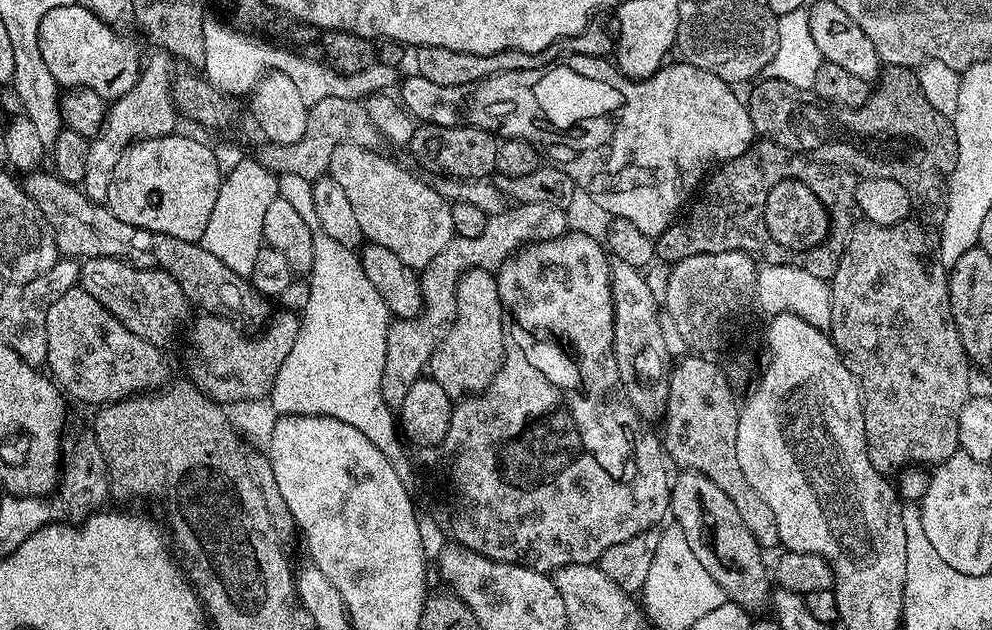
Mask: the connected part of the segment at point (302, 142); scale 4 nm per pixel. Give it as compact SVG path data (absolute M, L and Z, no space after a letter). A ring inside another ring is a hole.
M323 98L309 107L306 134L293 144L261 143L258 159L262 166L275 174L294 174L309 181L319 180L330 166L330 154L340 144L357 144L363 148L379 149L382 137L370 120L365 105L350 98Z

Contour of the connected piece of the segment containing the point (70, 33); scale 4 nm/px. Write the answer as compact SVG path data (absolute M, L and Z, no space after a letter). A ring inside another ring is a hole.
M79 2L58 6L42 18L38 30L38 46L46 62L46 70L54 74L61 89L92 88L106 102L113 102L126 94L138 82L142 56L124 36L119 36L113 25L102 22Z

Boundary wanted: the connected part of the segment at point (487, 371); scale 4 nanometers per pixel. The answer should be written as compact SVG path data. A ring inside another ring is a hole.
M471 268L458 282L454 297L454 315L444 335L440 337L436 349L433 350L432 359L428 361L427 371L431 379L436 380L438 386L442 386L442 390L446 390L446 394L453 398L463 398L483 392L498 374L504 361L505 331L506 317L502 302L498 298L498 282L495 275L487 268Z

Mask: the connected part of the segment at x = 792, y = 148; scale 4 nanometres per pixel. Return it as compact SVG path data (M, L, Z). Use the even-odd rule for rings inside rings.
M885 67L868 101L857 108L837 108L816 99L809 89L781 80L764 78L751 88L746 107L757 137L773 140L787 152L850 170L857 178L890 178L910 194L912 211L920 215L921 225L939 226L944 221L948 179L958 158L956 128L949 117L926 102L919 75L911 67Z

